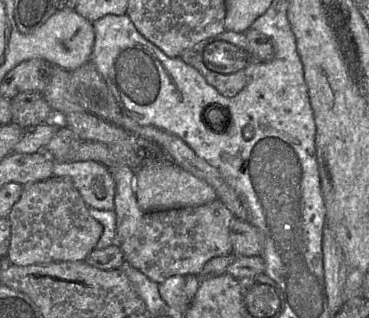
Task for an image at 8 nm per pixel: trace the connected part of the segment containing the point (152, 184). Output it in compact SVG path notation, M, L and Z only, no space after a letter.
M175 163L164 167L140 167L135 171L136 198L144 212L195 207L219 199L211 185Z

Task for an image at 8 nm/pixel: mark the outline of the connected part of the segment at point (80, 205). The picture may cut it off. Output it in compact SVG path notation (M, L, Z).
M66 176L23 185L22 195L8 219L11 239L6 258L8 263L19 266L85 260L103 232L103 226L90 216L72 179Z

